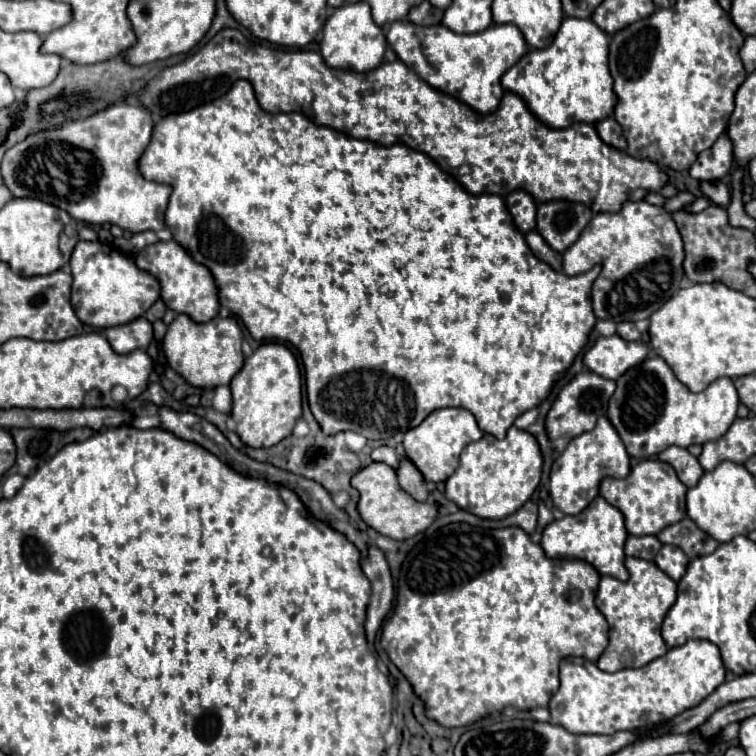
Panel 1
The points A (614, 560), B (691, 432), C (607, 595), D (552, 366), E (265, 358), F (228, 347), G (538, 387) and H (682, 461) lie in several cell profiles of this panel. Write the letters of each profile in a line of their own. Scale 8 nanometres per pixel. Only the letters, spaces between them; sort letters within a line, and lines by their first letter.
A
B
C
D G
E
F
H

